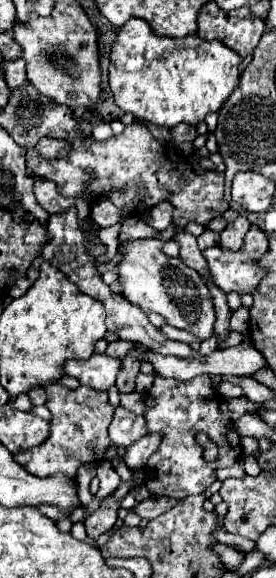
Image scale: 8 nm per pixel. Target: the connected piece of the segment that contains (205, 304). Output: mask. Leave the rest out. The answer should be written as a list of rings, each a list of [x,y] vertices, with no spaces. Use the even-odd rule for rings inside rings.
[[[142,238],[120,244],[124,260],[116,266],[124,284],[124,298],[144,310],[160,314],[166,324],[186,330],[200,340],[208,340],[214,334],[214,306],[208,286],[200,280],[198,272],[188,268],[178,258],[168,258],[160,252],[162,242],[156,238]]]

